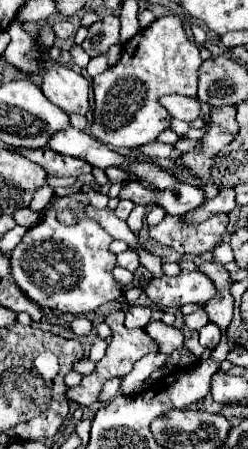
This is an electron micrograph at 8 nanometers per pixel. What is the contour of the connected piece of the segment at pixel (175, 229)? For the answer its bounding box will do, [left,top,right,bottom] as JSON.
[148,214,226,254]

